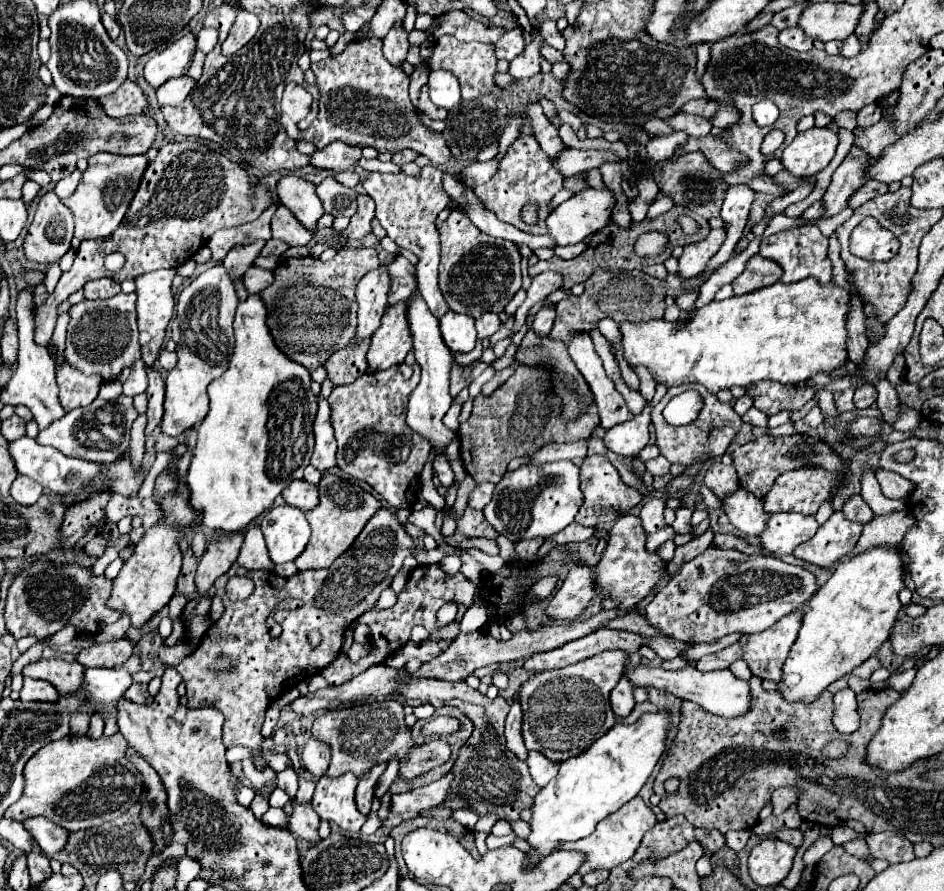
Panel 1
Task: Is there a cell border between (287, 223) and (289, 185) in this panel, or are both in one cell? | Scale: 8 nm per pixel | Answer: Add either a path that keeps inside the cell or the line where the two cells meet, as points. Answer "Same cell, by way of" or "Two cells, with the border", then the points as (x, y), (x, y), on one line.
Two cells, with the border (279, 204), (288, 207), (296, 216), (296, 219), (299, 219), (306, 229), (312, 231)

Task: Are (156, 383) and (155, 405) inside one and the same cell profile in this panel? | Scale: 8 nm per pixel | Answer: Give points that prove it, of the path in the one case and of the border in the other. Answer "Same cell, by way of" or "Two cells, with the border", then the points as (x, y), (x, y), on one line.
Same cell, by way of (156, 399)

